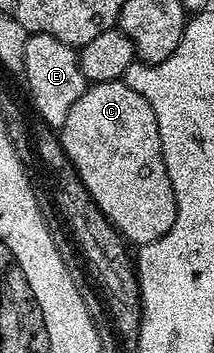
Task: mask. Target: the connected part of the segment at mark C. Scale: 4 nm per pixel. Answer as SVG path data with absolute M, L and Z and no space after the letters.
M124 79L89 84L79 102L75 102L71 114L67 114L67 122L63 122L59 130L59 139L83 186L87 186L99 210L103 210L105 217L126 241L134 240L137 246L149 244L152 240L163 238L163 234L171 230L177 203L171 178L167 178L167 166L163 162L157 115L143 94L135 94Z

